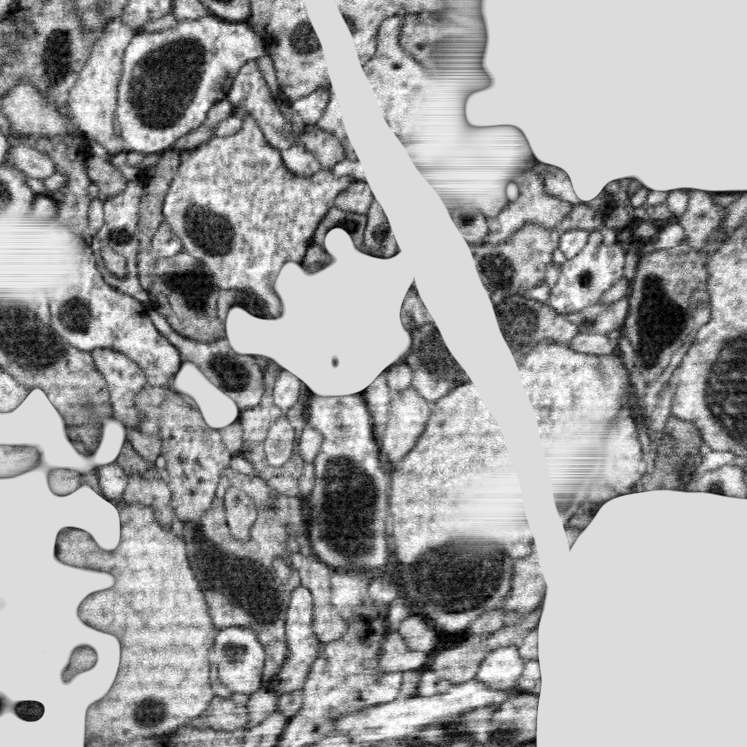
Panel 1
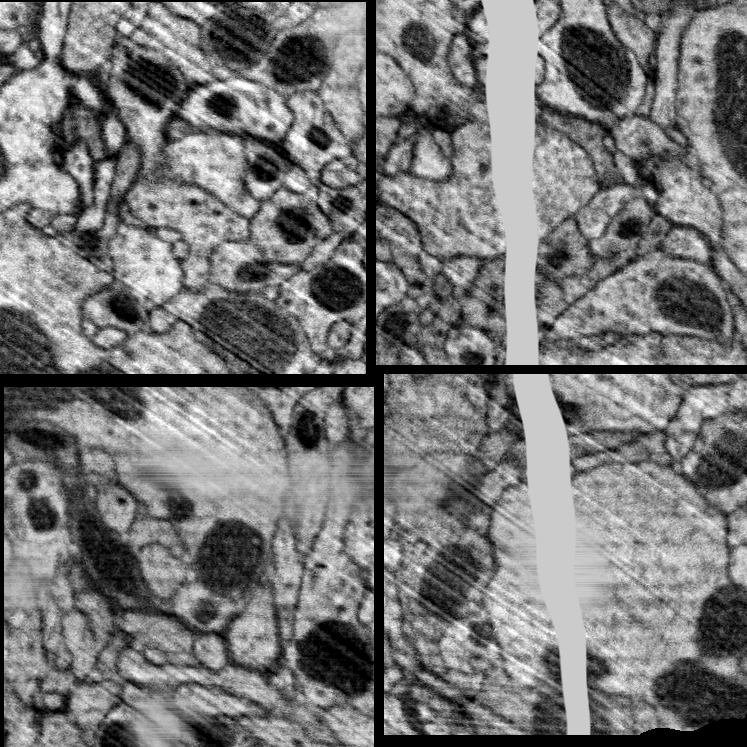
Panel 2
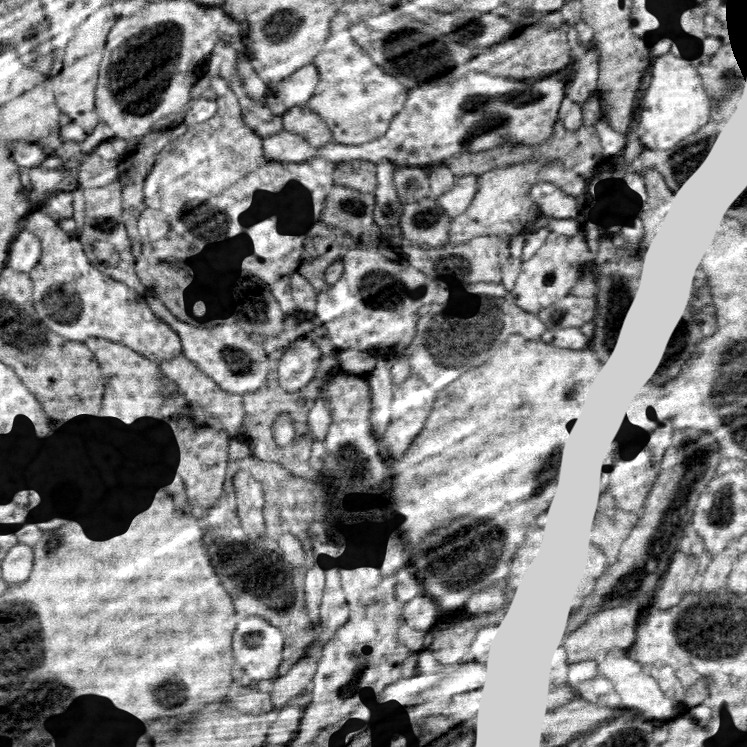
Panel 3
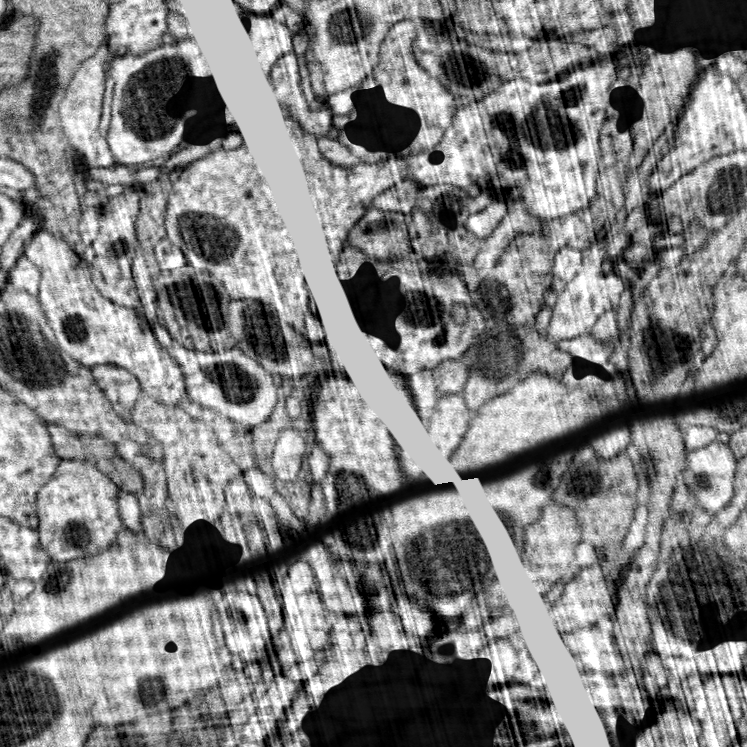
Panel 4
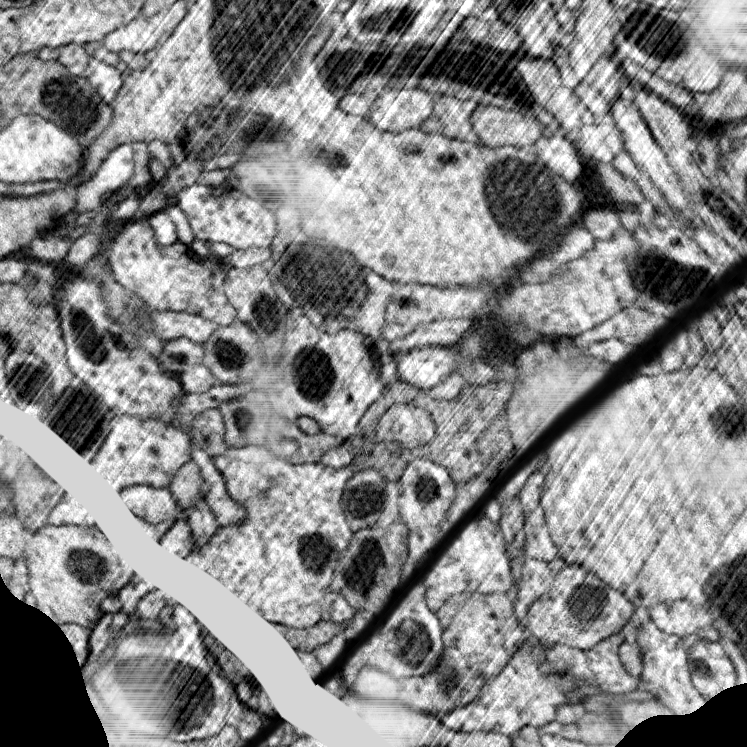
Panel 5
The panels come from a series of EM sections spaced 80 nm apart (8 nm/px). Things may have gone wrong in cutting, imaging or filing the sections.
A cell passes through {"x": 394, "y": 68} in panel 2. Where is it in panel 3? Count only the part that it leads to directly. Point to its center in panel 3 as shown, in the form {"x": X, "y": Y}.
{"x": 293, "y": 92}

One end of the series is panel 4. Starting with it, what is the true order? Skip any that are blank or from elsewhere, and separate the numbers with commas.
4, 1, 3, 5, 2

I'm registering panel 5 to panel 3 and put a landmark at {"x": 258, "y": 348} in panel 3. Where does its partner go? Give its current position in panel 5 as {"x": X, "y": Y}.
{"x": 407, "y": 475}

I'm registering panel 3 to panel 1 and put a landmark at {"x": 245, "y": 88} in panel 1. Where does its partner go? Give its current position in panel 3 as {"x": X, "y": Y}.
{"x": 221, "y": 72}

